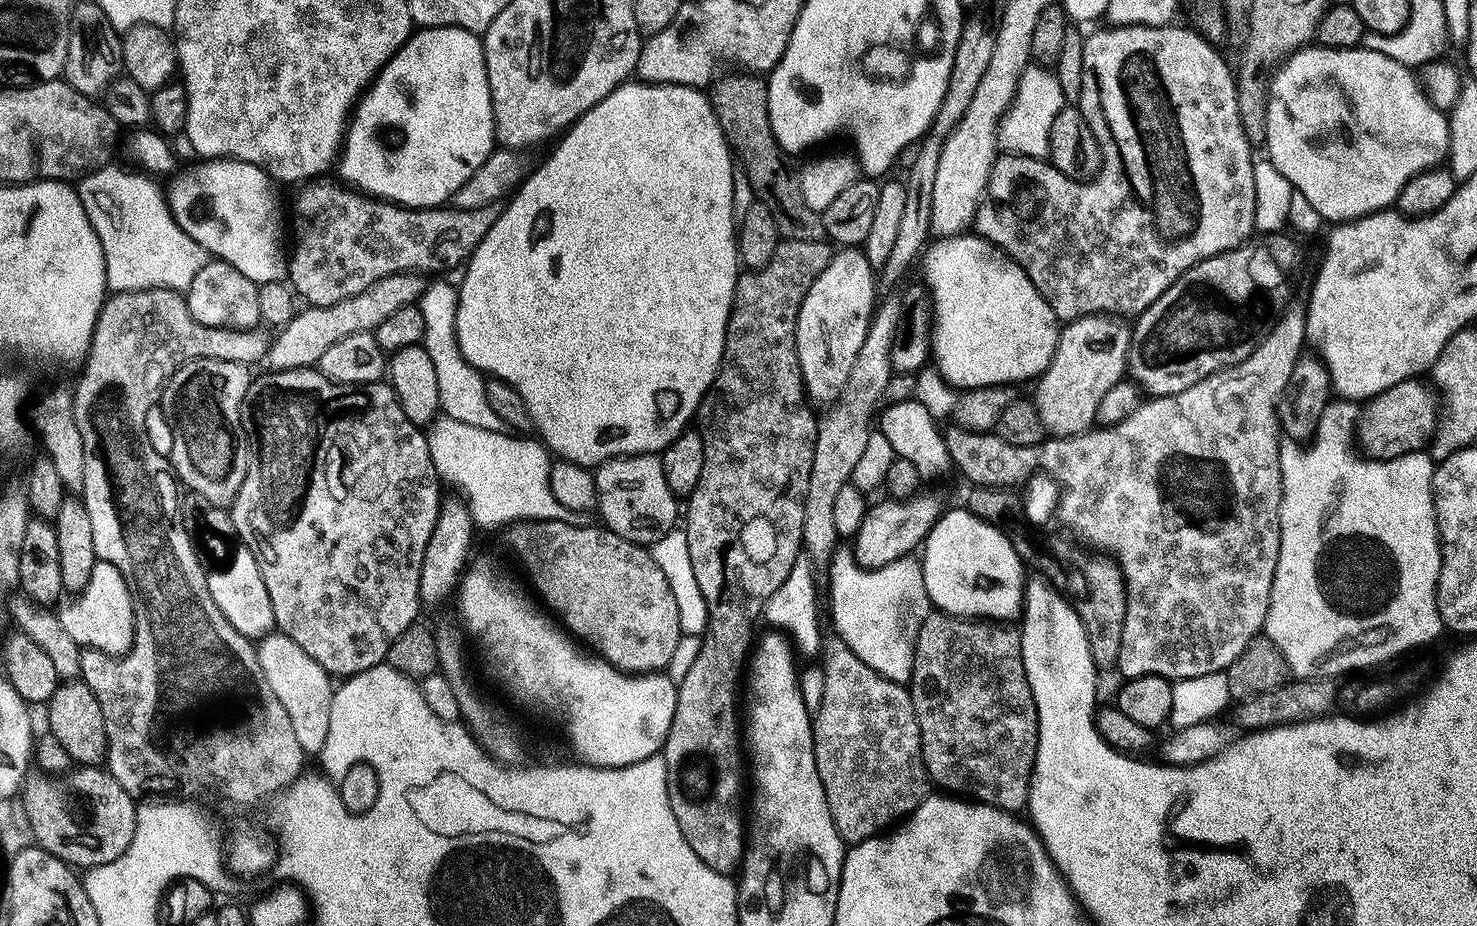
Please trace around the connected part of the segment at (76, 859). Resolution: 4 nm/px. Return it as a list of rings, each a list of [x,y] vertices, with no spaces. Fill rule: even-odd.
[[[76,766],[63,774],[37,775],[29,775],[22,786],[32,788],[32,792],[28,792],[28,796],[32,796],[32,800],[40,800],[40,804],[56,804],[56,816],[60,816],[60,820],[56,820],[56,824],[60,824],[60,828],[56,828],[56,832],[60,832],[60,836],[64,836],[64,824],[72,824],[72,820],[68,820],[68,812],[72,812],[72,808],[76,808],[76,812],[80,812],[80,820],[76,820],[76,824],[80,824],[80,828],[84,828],[84,832],[88,832],[88,836],[96,836],[96,840],[56,840],[56,832],[44,832],[44,836],[48,836],[48,840],[44,840],[44,844],[48,844],[45,852],[52,848],[49,852],[51,856],[56,856],[69,866],[87,870],[114,862],[114,858],[118,858],[128,849],[136,829],[137,801],[107,770],[100,766]]]

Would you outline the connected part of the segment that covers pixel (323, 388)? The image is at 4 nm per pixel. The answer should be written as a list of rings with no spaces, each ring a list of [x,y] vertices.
[[[319,367],[310,368],[291,368],[290,370],[265,371],[265,376],[257,375],[253,379],[251,386],[248,388],[248,400],[256,408],[260,408],[256,412],[256,432],[254,428],[254,451],[248,458],[248,469],[246,470],[246,478],[242,482],[242,486],[238,490],[238,494],[234,498],[231,506],[232,521],[234,522],[234,530],[238,537],[239,543],[245,548],[249,548],[254,554],[254,558],[258,562],[258,570],[262,570],[262,582],[266,582],[266,594],[270,594],[270,606],[274,606],[274,614],[276,615],[276,628],[283,635],[289,636],[294,642],[298,642],[298,646],[302,646],[302,650],[306,650],[306,654],[310,654],[310,658],[314,658],[314,662],[318,662],[318,666],[322,666],[336,678],[347,678],[358,674],[362,670],[370,670],[370,666],[378,666],[385,663],[388,658],[390,646],[394,646],[394,638],[398,638],[398,634],[402,634],[402,630],[406,630],[406,626],[417,623],[416,616],[422,609],[422,601],[420,598],[420,579],[422,578],[422,562],[426,554],[426,546],[430,542],[430,538],[434,534],[434,526],[438,522],[438,514],[440,513],[440,505],[442,503],[442,495],[440,496],[440,488],[442,489],[442,481],[440,475],[436,472],[434,462],[430,458],[430,446],[428,445],[428,437],[414,422],[410,422],[410,418],[406,416],[396,392],[392,389],[391,383],[377,382],[375,384],[336,384],[330,378],[326,378],[320,373]]]

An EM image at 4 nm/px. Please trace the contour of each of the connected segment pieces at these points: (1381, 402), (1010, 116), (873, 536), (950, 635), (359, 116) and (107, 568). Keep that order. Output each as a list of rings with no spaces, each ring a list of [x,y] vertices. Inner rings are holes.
[[[1420,378],[1403,380],[1367,401],[1368,413],[1362,416],[1363,451],[1371,459],[1393,460],[1431,445],[1436,426],[1442,419],[1442,400],[1431,383],[1422,381]]]
[[[1030,64],[1020,76],[1011,107],[997,125],[999,149],[1011,155],[1043,159],[1049,153],[1049,134],[1053,120],[1065,106],[1062,88],[1053,71],[1041,65]]]
[[[921,490],[904,500],[883,499],[877,504],[875,501],[869,507],[866,518],[862,518],[862,526],[858,526],[854,537],[854,555],[864,568],[881,568],[898,558],[913,555],[942,515],[939,498],[927,490]]]
[[[932,610],[932,613],[921,622],[920,629],[914,632],[910,691],[914,706],[914,718],[918,718],[922,758],[924,759],[924,768],[928,771],[929,781],[935,787],[937,784],[940,787],[937,789],[943,790],[945,793],[955,794],[960,798],[971,798],[982,804],[993,804],[995,808],[1002,808],[1005,812],[1019,813],[1028,801],[1028,785],[1032,781],[1032,767],[1036,765],[1036,751],[1040,737],[1034,694],[1030,690],[1030,682],[1026,678],[1026,670],[1022,662],[1019,631],[1004,622],[985,622],[980,618],[949,616],[947,612]]]
[[[420,28],[398,51],[385,62],[375,80],[368,85],[363,96],[356,101],[355,109],[346,125],[346,135],[342,151],[338,157],[339,179],[345,185],[364,193],[365,196],[375,196],[378,200],[387,200],[390,204],[398,204],[401,208],[434,208],[451,201],[453,194],[486,162],[486,158],[494,150],[496,140],[496,125],[492,122],[492,99],[488,85],[488,67],[484,61],[484,45],[481,37],[474,32],[461,28]]]
[[[97,560],[90,581],[80,593],[63,601],[57,616],[66,634],[81,648],[98,650],[101,655],[123,656],[132,648],[135,632],[135,601],[121,571],[105,560]]]

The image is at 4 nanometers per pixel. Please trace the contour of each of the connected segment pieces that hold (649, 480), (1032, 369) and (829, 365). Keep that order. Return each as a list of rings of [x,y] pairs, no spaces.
[[[643,452],[637,456],[617,456],[604,461],[594,472],[596,478],[596,508],[602,519],[603,527],[609,528],[614,534],[626,538],[635,544],[651,546],[673,531],[676,524],[676,504],[678,497],[666,486],[666,472],[662,470],[660,456]]]
[[[975,234],[945,236],[929,243],[925,247],[918,268],[924,271],[924,284],[928,287],[929,294],[932,295],[930,312],[934,317],[934,323],[930,328],[930,356],[934,361],[934,367],[952,388],[967,390],[971,388],[994,387],[996,385],[1013,386],[1012,384],[1018,383],[1019,380],[1035,381],[1047,370],[1056,353],[1056,343],[1060,337],[1060,328],[1058,327],[1056,315],[1054,310],[1050,310],[1048,303],[1040,297],[1038,290],[1034,290],[1034,286],[1030,282],[1030,278],[1022,270],[1022,266],[1018,266],[1018,262],[1010,259],[998,245],[991,244],[989,240]]]
[[[841,247],[833,251],[832,261],[814,278],[814,286],[806,290],[796,323],[798,366],[802,370],[804,391],[813,405],[831,406],[842,394],[846,378],[854,367],[854,358],[866,342],[877,299],[878,280],[872,264],[859,247]]]

